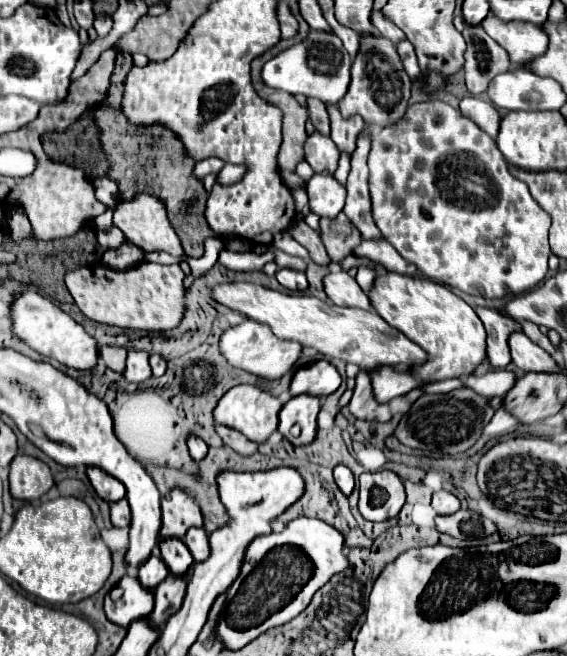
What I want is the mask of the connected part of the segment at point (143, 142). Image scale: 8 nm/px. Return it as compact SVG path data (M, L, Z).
M117 54L115 70L111 74L111 86L107 92L107 98L95 108L95 124L99 128L99 140L103 154L109 162L107 176L117 182L119 194L123 200L131 200L139 194L151 194L157 196L165 208L169 222L173 230L177 232L181 246L185 250L185 256L201 258L203 256L203 242L215 232L207 226L205 220L205 202L207 192L201 182L193 178L193 160L187 158L183 152L181 142L175 138L175 134L163 126L151 126L151 128L135 128L131 126L123 114L121 114L121 96L123 96L123 82L127 72L131 70L131 54Z

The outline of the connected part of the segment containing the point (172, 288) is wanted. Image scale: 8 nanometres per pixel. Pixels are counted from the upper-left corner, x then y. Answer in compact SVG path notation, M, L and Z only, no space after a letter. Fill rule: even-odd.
M93 264L93 266L83 266L65 276L65 284L79 306L79 310L95 322L103 322L109 326L119 326L119 328L137 328L137 330L171 330L179 326L183 320L183 310L185 310L185 288L183 288L185 274L179 264L173 266L163 266L163 264L141 264L129 270L113 270L103 264Z

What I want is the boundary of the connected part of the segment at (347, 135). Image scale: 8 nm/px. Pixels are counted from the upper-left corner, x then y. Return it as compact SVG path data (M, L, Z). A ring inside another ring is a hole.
M327 106L327 112L329 112L329 118L331 118L331 140L337 144L339 150L353 152L355 140L365 126L363 118L359 118L359 116L343 118L337 106Z

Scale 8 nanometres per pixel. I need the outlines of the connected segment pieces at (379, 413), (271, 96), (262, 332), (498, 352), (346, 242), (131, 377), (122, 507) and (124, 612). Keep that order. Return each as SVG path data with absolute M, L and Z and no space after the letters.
M367 372L357 374L357 386L355 386L353 398L349 402L349 410L359 420L377 420L377 422L391 420L389 406L375 402L375 396L371 390L371 380L369 380Z
M300 14L293 15L299 23L297 35L292 38L281 39L272 49L255 58L251 63L251 80L255 91L261 98L263 98L263 100L271 102L271 104L275 104L277 108L281 108L281 110L283 110L283 114L285 114L285 118L283 118L283 144L281 144L281 150L279 150L279 166L281 166L281 170L295 170L295 164L303 160L303 144L305 144L305 140L307 140L307 134L305 134L305 122L307 122L307 118L309 118L309 116L307 116L307 110L305 110L305 108L303 108L303 106L301 106L301 104L299 104L299 102L297 102L291 94L283 94L283 92L279 92L279 90L265 86L260 74L265 62L275 57L283 50L291 47L293 44L301 42L301 40L304 40L305 36L307 36L309 32L308 24L304 21Z
M243 320L243 324L225 330L221 336L219 348L231 366L247 370L247 372L257 374L267 380L279 380L285 372L289 372L293 368L293 364L299 360L301 350L303 350L303 346L299 346L299 342L275 338L275 334L271 334L271 330L267 330L267 326L263 326L261 322L251 322L251 320Z
M477 306L475 312L487 332L487 358L491 366L505 368L507 364L511 364L511 352L507 350L507 334L511 334L511 330L521 330L521 324L511 322L511 318L503 318L503 314L499 314L499 310L495 308Z
M341 212L333 220L321 218L321 240L327 248L329 258L333 262L339 262L363 240L363 236L353 226L353 222Z
M131 350L127 356L127 368L125 368L125 378L129 382L143 382L153 376L151 364L149 364L149 354Z
M119 500L119 502L111 504L111 524L115 528L129 526L129 520L131 520L131 512L129 512L127 500Z
M123 576L117 586L123 588L119 600L113 600L109 594L105 596L105 614L113 624L127 628L129 622L147 618L151 614L153 590L143 588L133 576Z

